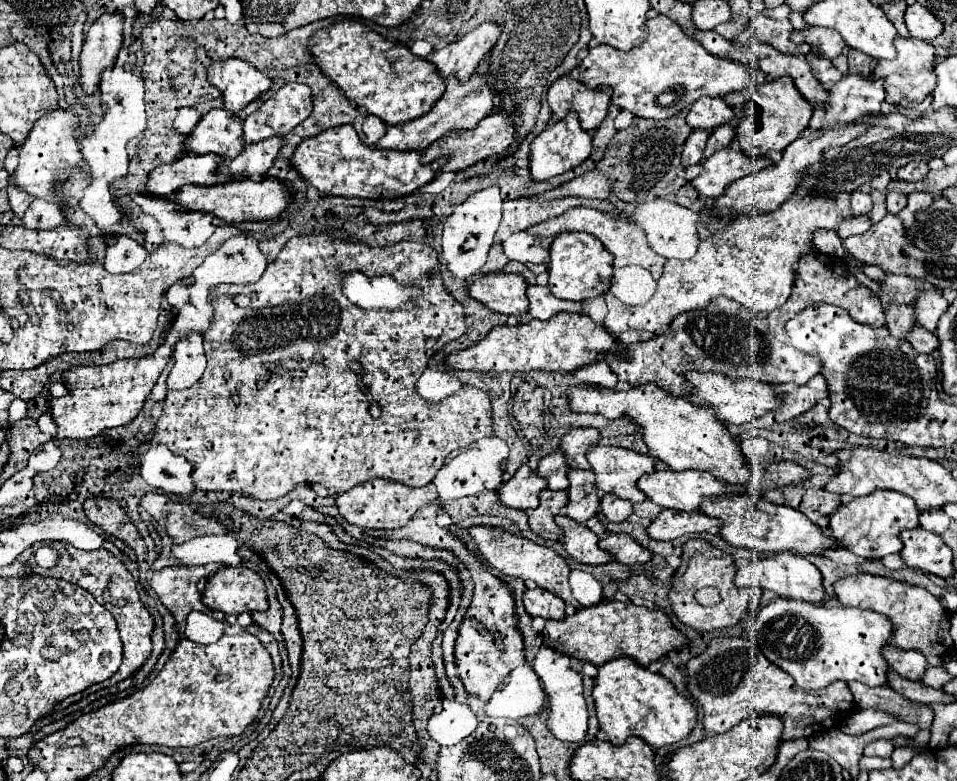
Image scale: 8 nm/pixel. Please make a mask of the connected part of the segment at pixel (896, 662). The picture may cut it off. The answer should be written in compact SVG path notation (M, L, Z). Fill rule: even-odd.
M884 647L882 655L886 657L890 669L894 669L898 675L906 677L906 679L914 679L920 681L924 677L924 671L928 669L926 657L920 651L906 651L900 647Z

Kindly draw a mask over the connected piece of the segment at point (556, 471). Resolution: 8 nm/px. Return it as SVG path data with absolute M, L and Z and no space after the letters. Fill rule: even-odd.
M554 451L550 453L548 457L544 457L538 465L538 475L544 477L548 481L548 489L552 491L560 491L560 489L568 489L570 483L568 483L568 463L566 459L562 457L560 451Z

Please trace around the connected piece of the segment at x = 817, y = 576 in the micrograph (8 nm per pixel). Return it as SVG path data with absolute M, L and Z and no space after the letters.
M780 553L772 555L768 559L752 559L738 567L736 571L736 587L750 587L760 585L762 589L770 589L780 597L820 603L824 599L824 585L822 585L822 573L802 555L796 553Z

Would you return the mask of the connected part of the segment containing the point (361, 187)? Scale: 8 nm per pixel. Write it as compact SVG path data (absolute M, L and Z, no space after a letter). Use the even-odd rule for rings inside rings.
M340 125L326 129L314 137L304 139L292 159L290 165L316 187L320 193L330 197L358 197L358 199L378 199L378 197L396 197L408 195L426 183L438 173L438 167L446 163L446 159L438 159L430 165L420 163L420 151L388 151L388 149L372 149L358 139L358 133L352 125Z

